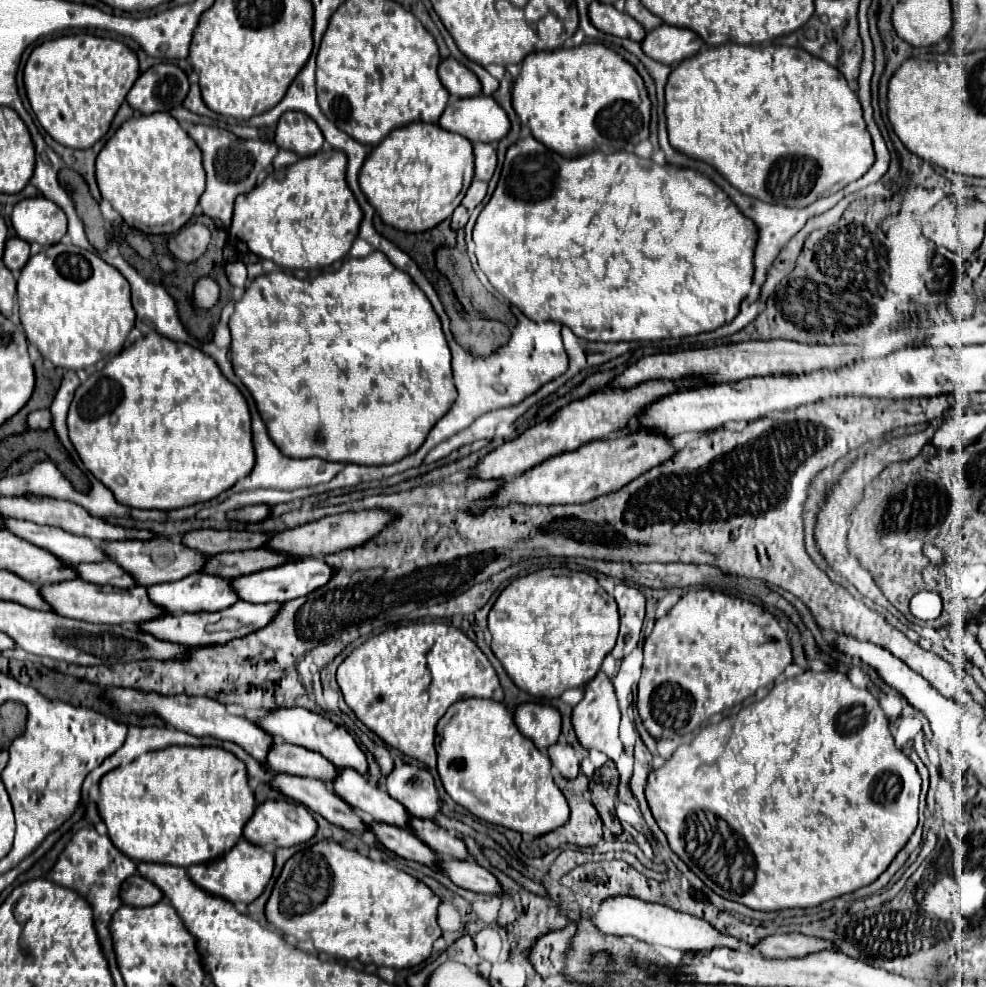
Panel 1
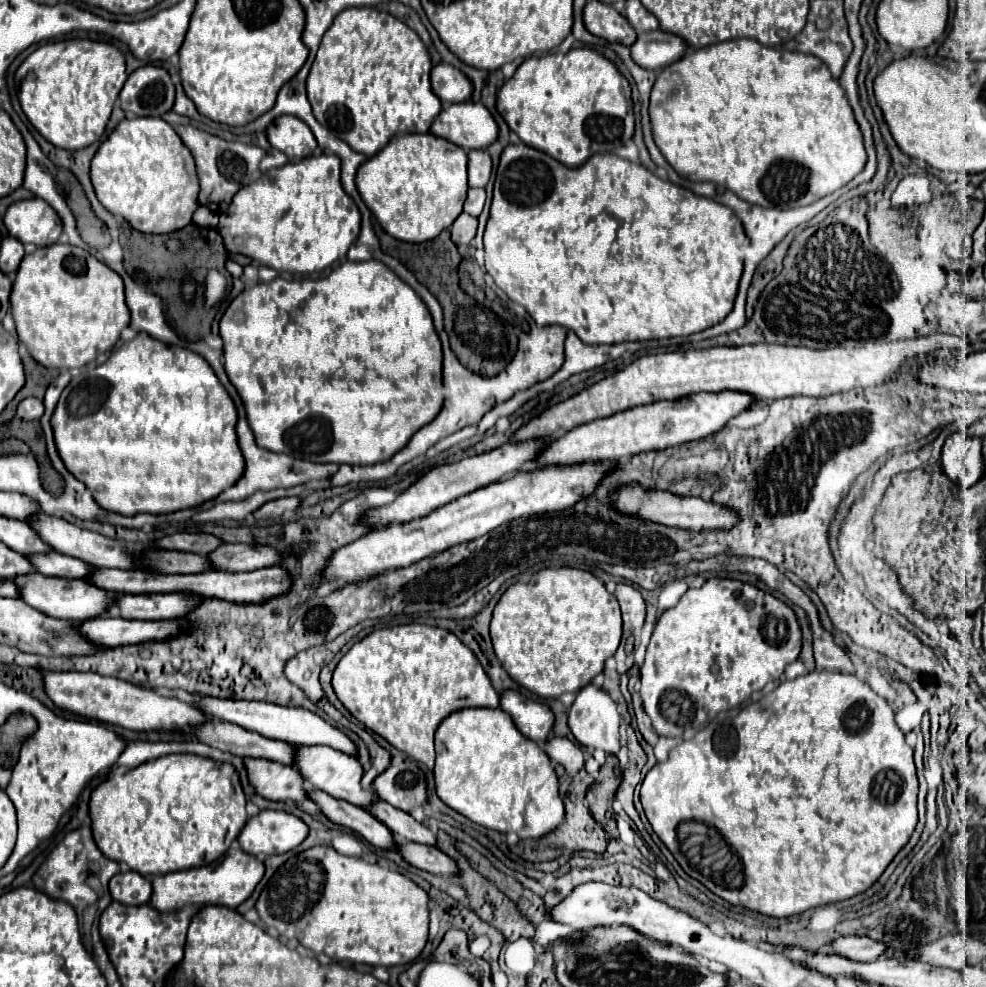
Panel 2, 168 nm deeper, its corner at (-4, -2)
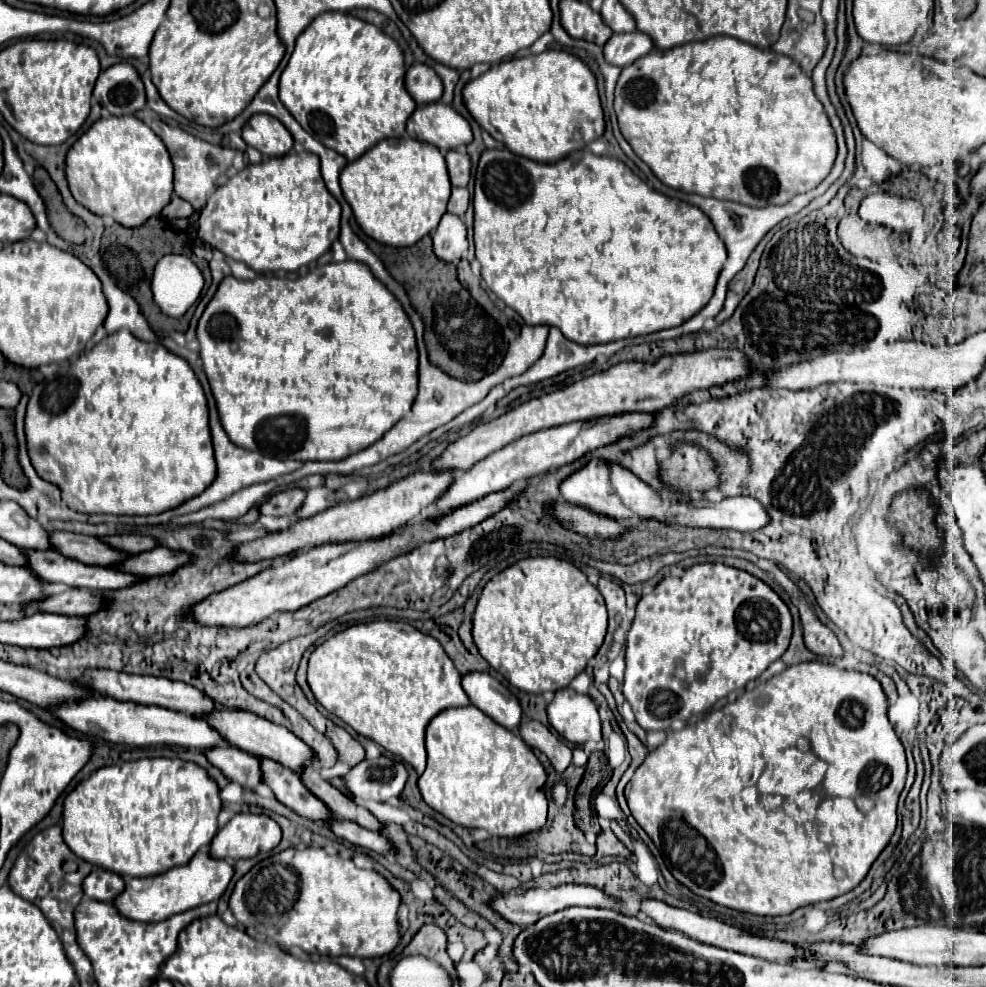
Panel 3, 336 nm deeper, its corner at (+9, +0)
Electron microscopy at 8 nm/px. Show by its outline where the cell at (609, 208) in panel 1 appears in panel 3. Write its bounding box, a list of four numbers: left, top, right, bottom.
[474,148,726,344]

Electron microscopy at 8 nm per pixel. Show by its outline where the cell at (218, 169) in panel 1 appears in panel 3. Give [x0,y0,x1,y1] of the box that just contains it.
[150,120,236,210]

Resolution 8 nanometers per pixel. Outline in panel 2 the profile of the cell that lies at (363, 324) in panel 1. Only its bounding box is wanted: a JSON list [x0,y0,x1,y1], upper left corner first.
[219,260,445,466]

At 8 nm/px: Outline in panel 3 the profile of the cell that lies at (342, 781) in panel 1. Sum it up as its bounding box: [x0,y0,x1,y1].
[202,706,312,770]

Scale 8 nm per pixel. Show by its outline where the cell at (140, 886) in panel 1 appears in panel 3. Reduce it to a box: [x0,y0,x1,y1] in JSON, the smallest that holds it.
[84,868,124,902]

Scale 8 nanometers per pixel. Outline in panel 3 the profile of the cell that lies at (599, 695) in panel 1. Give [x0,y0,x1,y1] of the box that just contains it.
[546,688,602,744]

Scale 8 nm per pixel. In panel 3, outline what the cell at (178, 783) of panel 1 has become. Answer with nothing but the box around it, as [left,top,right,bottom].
[62,758,222,878]

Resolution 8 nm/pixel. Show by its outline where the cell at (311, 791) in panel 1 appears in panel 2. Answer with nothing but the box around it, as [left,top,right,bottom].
[245,758,309,802]

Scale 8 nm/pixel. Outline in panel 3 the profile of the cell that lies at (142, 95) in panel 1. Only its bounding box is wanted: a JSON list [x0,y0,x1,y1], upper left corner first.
[94,62,146,116]

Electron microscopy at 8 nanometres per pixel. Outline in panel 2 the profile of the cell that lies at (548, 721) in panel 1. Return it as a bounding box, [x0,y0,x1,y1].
[501,690,555,744]

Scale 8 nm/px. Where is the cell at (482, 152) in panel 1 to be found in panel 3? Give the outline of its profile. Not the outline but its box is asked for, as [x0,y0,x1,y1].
[446,150,470,186]

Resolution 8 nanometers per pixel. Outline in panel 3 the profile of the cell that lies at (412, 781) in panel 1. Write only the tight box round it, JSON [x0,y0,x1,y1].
[342,756,406,802]

